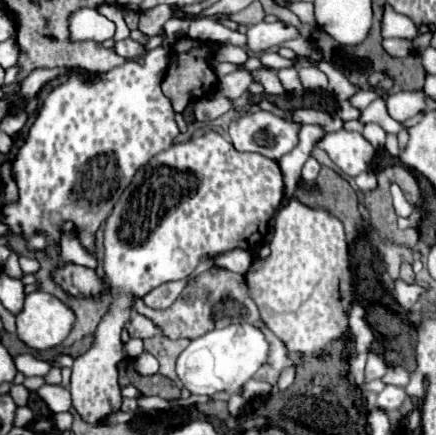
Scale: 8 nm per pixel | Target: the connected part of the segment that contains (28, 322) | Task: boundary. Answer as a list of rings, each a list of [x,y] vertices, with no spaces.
[[[47,292],[25,296],[23,310],[17,314],[17,336],[35,350],[59,346],[73,326],[73,312]]]

